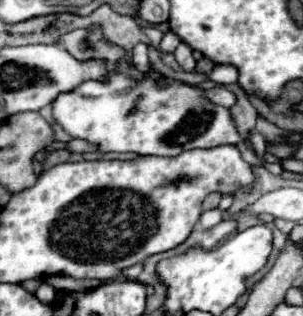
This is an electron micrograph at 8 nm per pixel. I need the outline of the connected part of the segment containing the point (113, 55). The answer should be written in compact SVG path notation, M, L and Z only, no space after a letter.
M97 25L71 29L63 33L57 43L63 45L77 61L107 61L105 81L83 81L83 85L77 85L71 93L59 93L51 103L55 123L73 139L83 139L89 145L95 145L99 153L177 157L181 151L225 143L237 145L241 141L227 107L207 101L201 87L165 77L155 69L141 73L119 45L111 45L103 37Z

